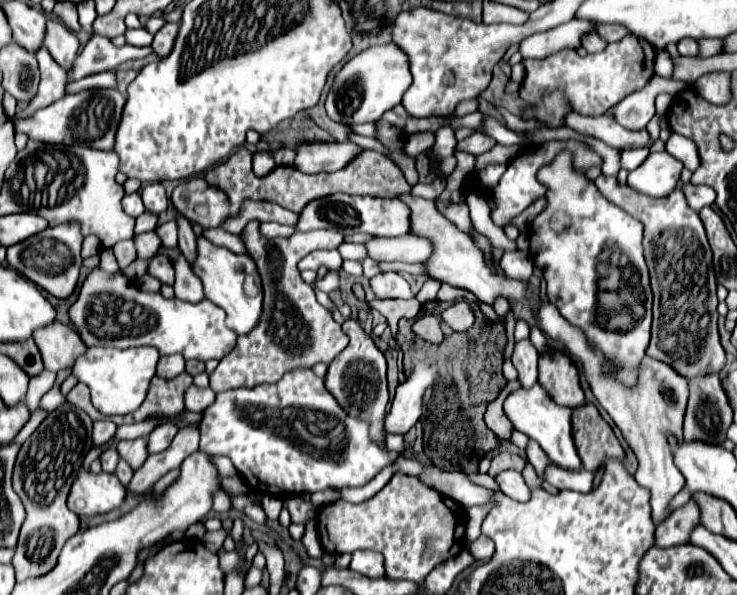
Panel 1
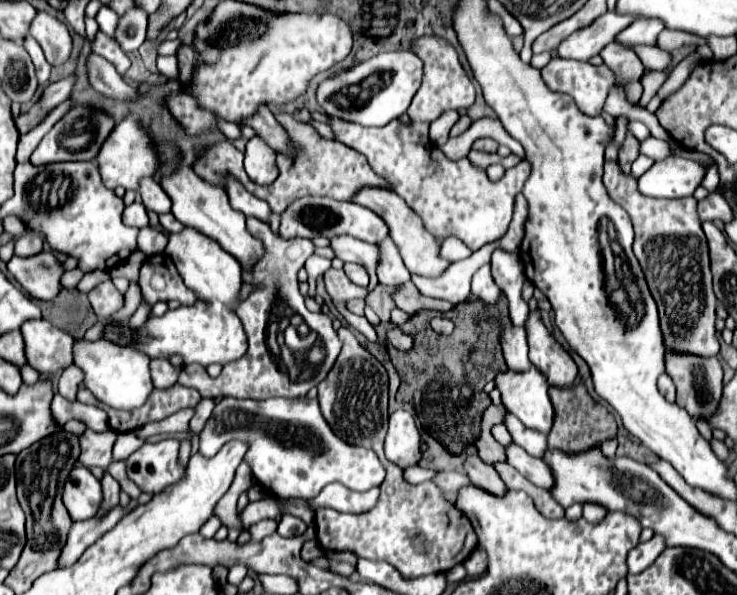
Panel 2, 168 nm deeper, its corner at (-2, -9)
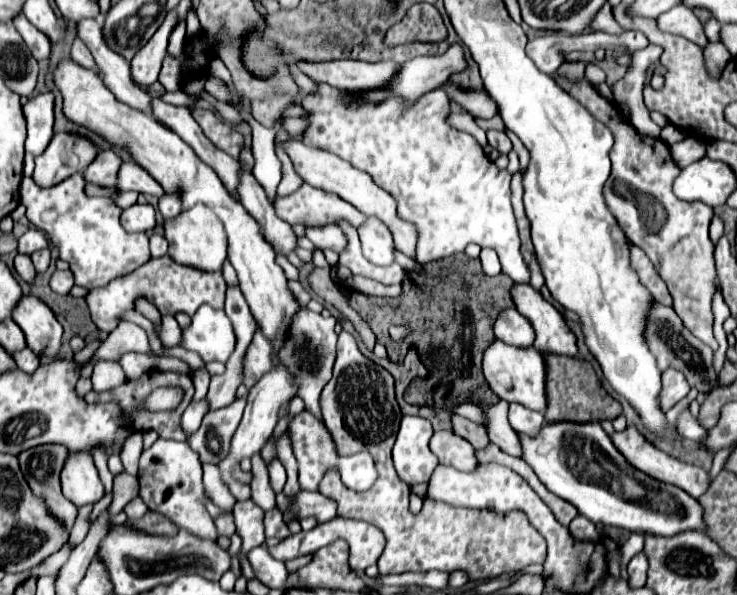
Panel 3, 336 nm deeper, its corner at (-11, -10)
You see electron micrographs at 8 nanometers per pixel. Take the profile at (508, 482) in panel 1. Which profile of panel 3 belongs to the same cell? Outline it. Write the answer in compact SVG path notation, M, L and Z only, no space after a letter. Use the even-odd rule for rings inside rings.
M437 430L429 446L431 446L431 452L445 466L453 466L457 470L471 470L477 466L471 444L451 430Z

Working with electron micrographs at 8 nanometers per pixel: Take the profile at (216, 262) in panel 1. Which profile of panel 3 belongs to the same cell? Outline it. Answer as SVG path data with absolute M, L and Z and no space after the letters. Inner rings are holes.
M197 204L195 208L181 212L175 220L165 220L163 230L165 230L163 236L169 242L169 256L177 264L201 268L201 270L207 270L207 272L221 270L221 264L227 258L227 236L225 236L223 224L211 212L211 208Z

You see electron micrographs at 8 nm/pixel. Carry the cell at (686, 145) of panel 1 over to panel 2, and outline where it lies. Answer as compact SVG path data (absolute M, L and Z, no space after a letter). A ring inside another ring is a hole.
M706 165L704 167L704 171L706 171L706 175L704 175L704 179L702 179L702 187L706 187L710 193L712 191L716 191L718 189L718 169L716 169L716 165Z

